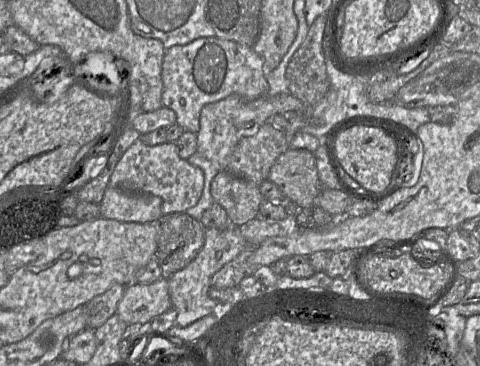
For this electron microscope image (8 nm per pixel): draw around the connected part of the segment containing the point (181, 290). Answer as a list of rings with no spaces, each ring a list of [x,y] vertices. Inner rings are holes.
[[[232,225],[224,230],[217,228],[205,229],[204,245],[195,258],[183,269],[168,278],[172,307],[177,310],[176,325],[186,327],[212,314],[216,306],[215,301],[209,296],[213,275],[224,265],[235,259],[247,246],[247,241],[241,235],[239,226]]]

